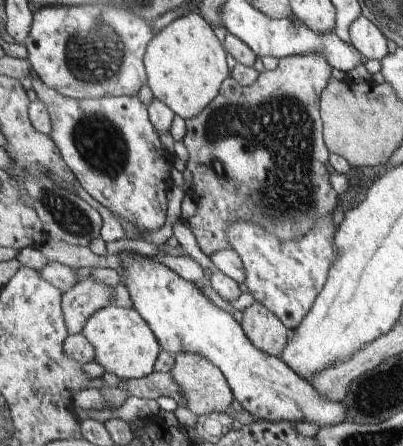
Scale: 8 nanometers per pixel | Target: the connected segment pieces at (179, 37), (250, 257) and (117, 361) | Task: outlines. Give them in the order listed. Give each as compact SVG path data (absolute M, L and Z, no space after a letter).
M189 12L154 34L144 58L148 86L153 96L171 107L185 121L199 116L217 99L226 78L232 74L227 66L227 50L201 12Z
M329 215L322 218L316 228L311 233L307 233L300 241L277 240L274 234L263 227L243 221L231 225L228 229L228 239L231 247L241 255L246 266L248 277L245 284L249 292L256 301L264 304L273 314L276 314L279 320L290 330L295 330L305 320L305 317L312 310L316 298L320 296L328 282L336 258L334 238L336 237L337 228L339 226L335 229L333 216Z
M109 304L88 318L82 333L94 346L95 362L121 380L150 375L155 371L157 359L163 351L152 327L135 307Z

